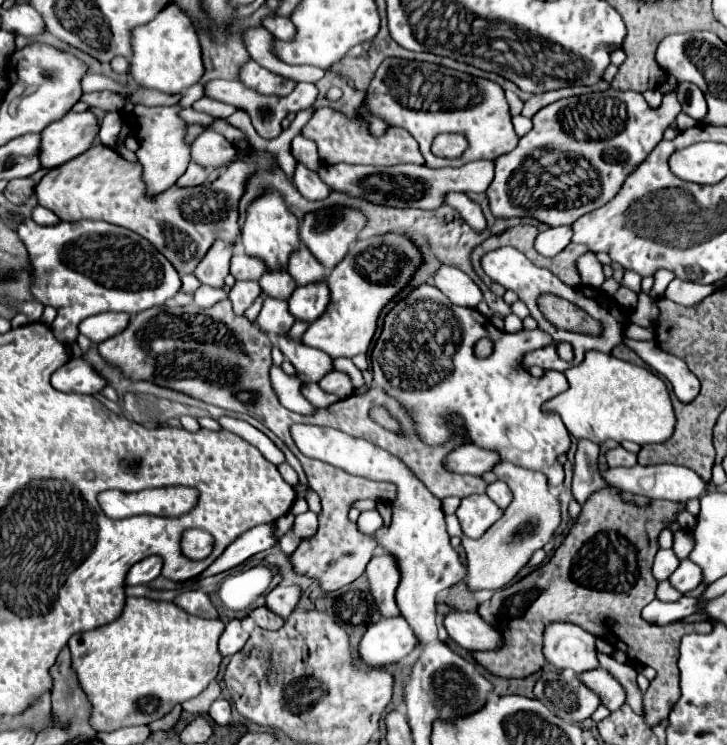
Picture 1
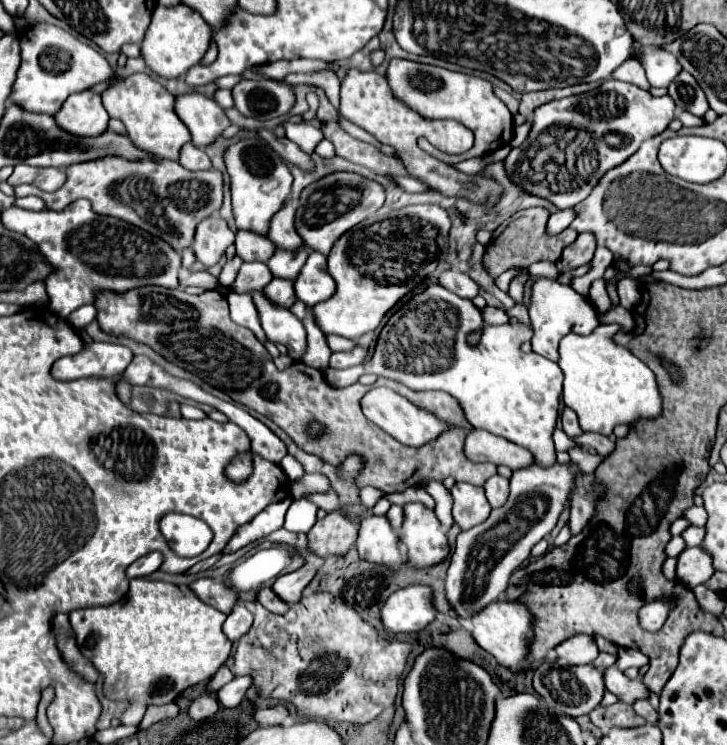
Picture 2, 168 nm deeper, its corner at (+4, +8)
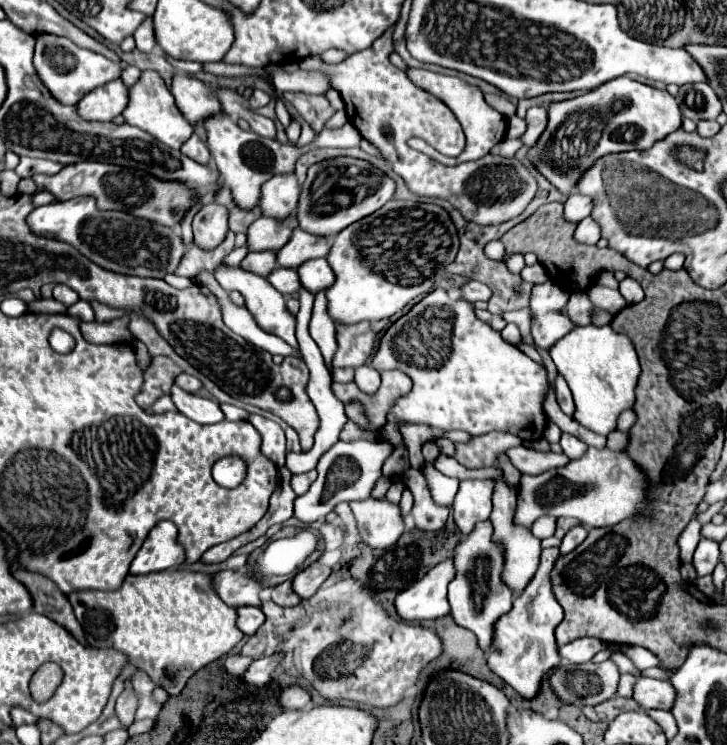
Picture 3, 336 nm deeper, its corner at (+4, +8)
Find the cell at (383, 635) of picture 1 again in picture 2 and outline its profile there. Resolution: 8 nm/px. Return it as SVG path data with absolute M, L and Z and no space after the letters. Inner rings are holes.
M408 585L392 593L382 607L382 623L390 633L418 633L436 617L432 587Z

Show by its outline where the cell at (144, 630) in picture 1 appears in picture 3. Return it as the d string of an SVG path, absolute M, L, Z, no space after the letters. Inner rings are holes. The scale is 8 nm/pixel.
M158 571L158 573L148 573L148 575L128 575L126 581L122 583L120 589L116 591L84 591L84 593L70 593L68 595L68 601L72 603L74 607L74 615L78 619L78 623L82 625L84 633L86 633L86 639L92 647L96 649L116 649L120 653L126 655L128 663L134 665L138 671L144 671L158 687L166 689L168 695L180 695L180 691L184 689L186 681L196 673L200 671L202 667L206 667L208 663L220 659L222 655L228 655L228 651L232 647L236 647L236 643L244 637L240 633L240 629L236 627L236 609L230 609L228 605L222 603L222 599L218 599L218 595L214 593L212 589L212 575L204 575L204 573L188 573L188 571Z

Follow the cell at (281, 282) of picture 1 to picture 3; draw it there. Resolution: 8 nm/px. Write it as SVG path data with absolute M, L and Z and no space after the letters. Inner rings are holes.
M296 227L292 231L290 241L276 253L276 263L278 267L298 269L308 259L326 257L330 251L330 245L332 245L332 239L314 237L310 233L304 233L300 227Z

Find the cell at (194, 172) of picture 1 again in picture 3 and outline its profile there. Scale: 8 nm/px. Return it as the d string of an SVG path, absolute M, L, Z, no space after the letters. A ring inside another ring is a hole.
M194 133L180 149L182 153L186 153L186 157L194 159L194 161L202 161L202 165L208 165L210 163L210 151L208 147L198 139L198 135Z

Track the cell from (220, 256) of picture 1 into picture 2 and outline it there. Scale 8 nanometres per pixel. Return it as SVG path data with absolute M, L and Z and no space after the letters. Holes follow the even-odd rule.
M210 215L198 223L192 249L196 253L196 259L206 267L210 267L220 261L226 247L232 243L234 233L226 225L226 221L220 215Z

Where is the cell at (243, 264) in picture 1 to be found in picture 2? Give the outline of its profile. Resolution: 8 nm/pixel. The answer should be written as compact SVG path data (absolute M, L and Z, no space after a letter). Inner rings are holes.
M238 231L234 245L236 245L236 253L244 261L266 263L272 257L272 253L276 251L276 245L268 239L268 235L258 235L252 231Z

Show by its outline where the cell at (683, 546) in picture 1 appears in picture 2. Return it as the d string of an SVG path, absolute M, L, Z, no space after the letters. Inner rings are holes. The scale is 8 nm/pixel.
M692 525L692 527L688 527L688 529L682 533L682 537L684 537L684 541L686 541L688 547L694 547L694 545L700 545L700 543L704 541L704 533L706 533L704 527Z

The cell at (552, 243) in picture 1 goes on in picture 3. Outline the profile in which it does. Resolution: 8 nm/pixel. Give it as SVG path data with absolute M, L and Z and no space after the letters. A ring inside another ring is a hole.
M574 193L568 197L568 201L564 203L564 217L570 223L580 223L584 217L588 217L592 211L592 201L586 195Z

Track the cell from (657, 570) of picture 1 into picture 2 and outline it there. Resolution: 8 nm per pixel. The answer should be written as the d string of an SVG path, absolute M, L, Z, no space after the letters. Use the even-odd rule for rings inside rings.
M678 535L678 537L672 537L670 543L666 545L666 555L668 555L668 557L678 557L684 549L686 549L686 543L684 543L684 539Z

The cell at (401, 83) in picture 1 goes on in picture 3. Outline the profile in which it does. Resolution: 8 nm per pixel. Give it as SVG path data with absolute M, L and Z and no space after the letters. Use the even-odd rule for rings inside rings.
M410 67L406 71L406 75L410 77L410 81L414 81L414 85L420 85L420 89L426 89L428 93L432 93L434 97L442 99L444 105L456 115L456 119L460 121L464 133L466 133L466 149L464 153L460 155L460 159L448 159L444 155L440 155L436 149L428 145L424 140L419 138L412 138L408 141L408 145L416 151L422 151L426 153L428 157L440 161L442 165L460 165L464 161L478 161L482 155L488 155L488 151L500 143L504 137L506 137L506 129L508 129L508 121L502 113L498 113L494 107L490 107L486 101L484 101L484 95L482 91L476 87L476 85L470 85L458 77L450 77L450 75L440 75L440 73L432 73L432 71L426 71L426 69L416 69L416 67Z

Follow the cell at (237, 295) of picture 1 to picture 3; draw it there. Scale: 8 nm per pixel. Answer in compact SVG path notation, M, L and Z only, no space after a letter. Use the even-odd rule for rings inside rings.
M268 251L268 253L248 253L244 257L244 261L240 263L242 269L250 271L250 273L256 273L260 277L268 277L274 267L276 267L276 253L274 251Z

